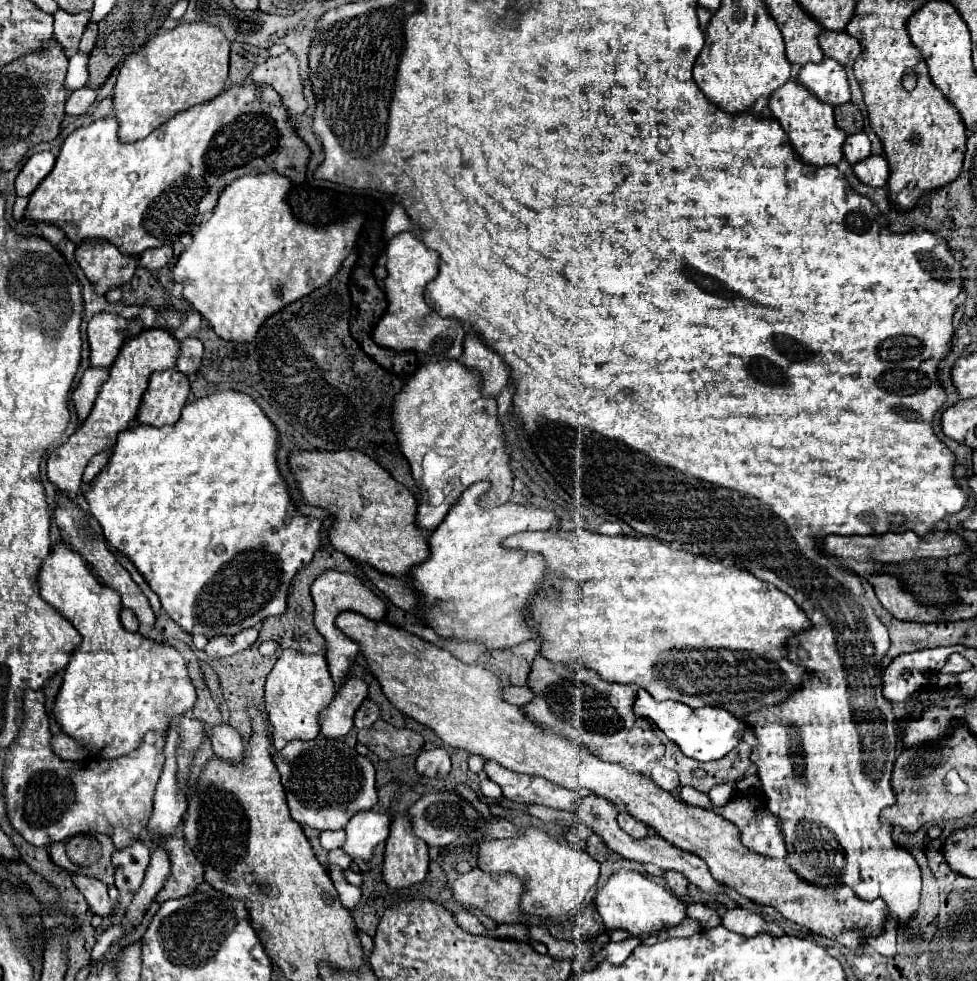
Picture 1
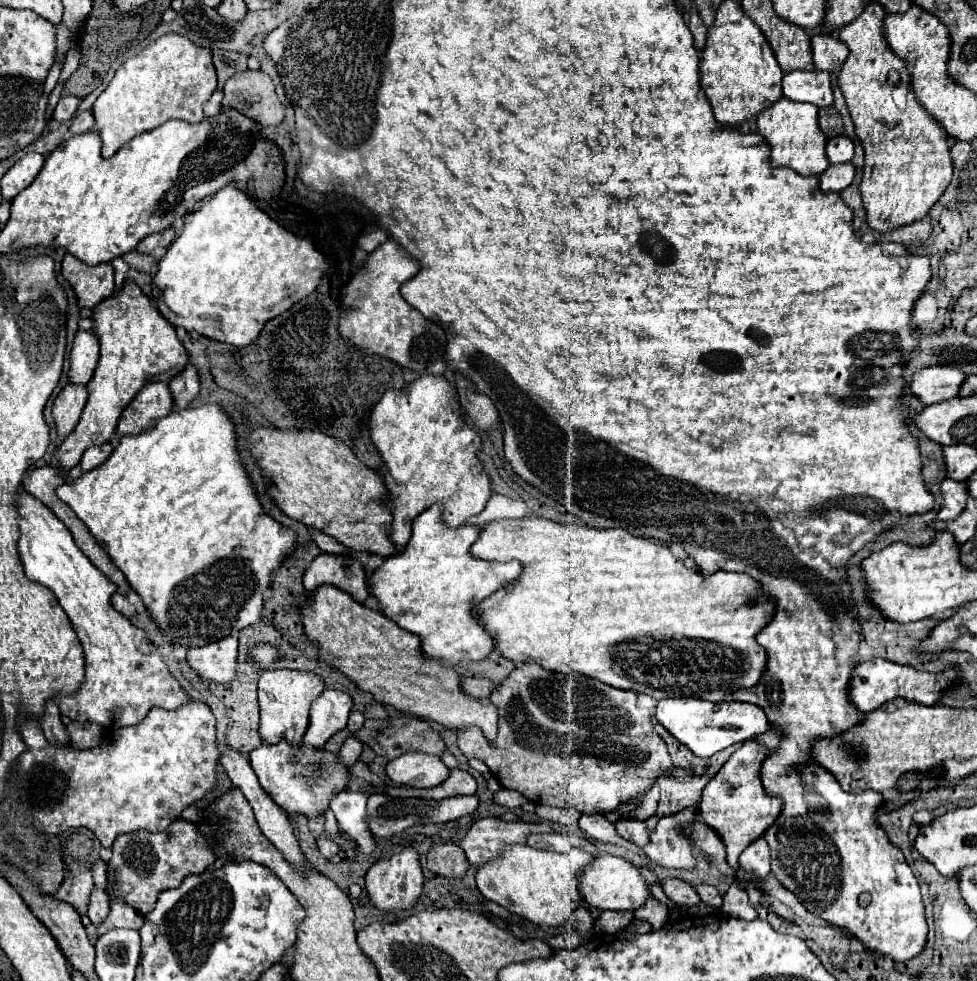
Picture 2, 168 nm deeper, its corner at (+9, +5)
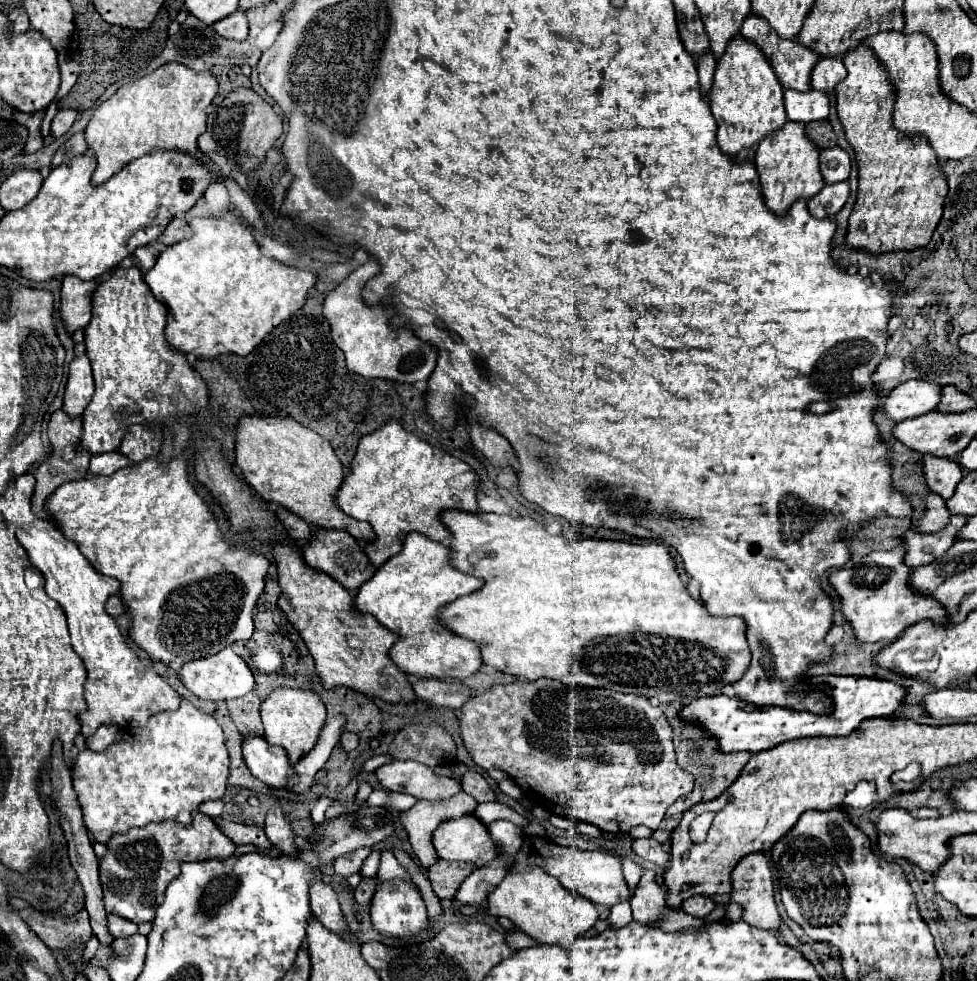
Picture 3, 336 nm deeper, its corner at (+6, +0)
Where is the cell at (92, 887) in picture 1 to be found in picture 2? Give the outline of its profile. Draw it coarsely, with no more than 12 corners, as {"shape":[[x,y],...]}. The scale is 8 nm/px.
{"shape":[[103,889],[91,891],[89,919],[99,925],[109,913],[109,897]]}

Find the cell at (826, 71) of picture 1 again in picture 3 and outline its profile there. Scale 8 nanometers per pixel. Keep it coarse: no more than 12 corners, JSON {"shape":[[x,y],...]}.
{"shape":[[786,90],[788,120],[824,120],[830,112],[824,90]]}

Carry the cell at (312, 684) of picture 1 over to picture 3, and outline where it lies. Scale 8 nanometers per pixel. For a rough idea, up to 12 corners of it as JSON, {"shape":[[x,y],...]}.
{"shape":[[272,690],[266,742],[296,764],[314,748],[326,708],[316,692]]}

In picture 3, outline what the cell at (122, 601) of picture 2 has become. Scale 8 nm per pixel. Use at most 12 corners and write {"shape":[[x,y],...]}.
{"shape":[[110,596],[106,612],[110,616],[120,616],[124,604],[120,596]]}

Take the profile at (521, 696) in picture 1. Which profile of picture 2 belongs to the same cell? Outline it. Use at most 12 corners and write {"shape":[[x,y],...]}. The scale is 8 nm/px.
{"shape":[[463,677],[465,695],[485,699],[495,685],[481,677]]}

